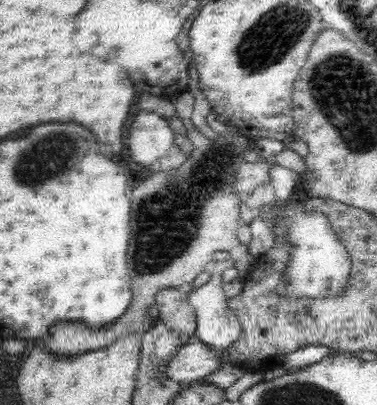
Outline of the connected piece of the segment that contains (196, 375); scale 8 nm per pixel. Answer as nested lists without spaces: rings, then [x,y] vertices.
[[[193,338],[189,341],[189,346],[183,344],[175,355],[170,357],[163,374],[186,386],[193,380],[209,376],[226,361],[227,357],[217,356],[217,353],[211,351],[206,344]]]

